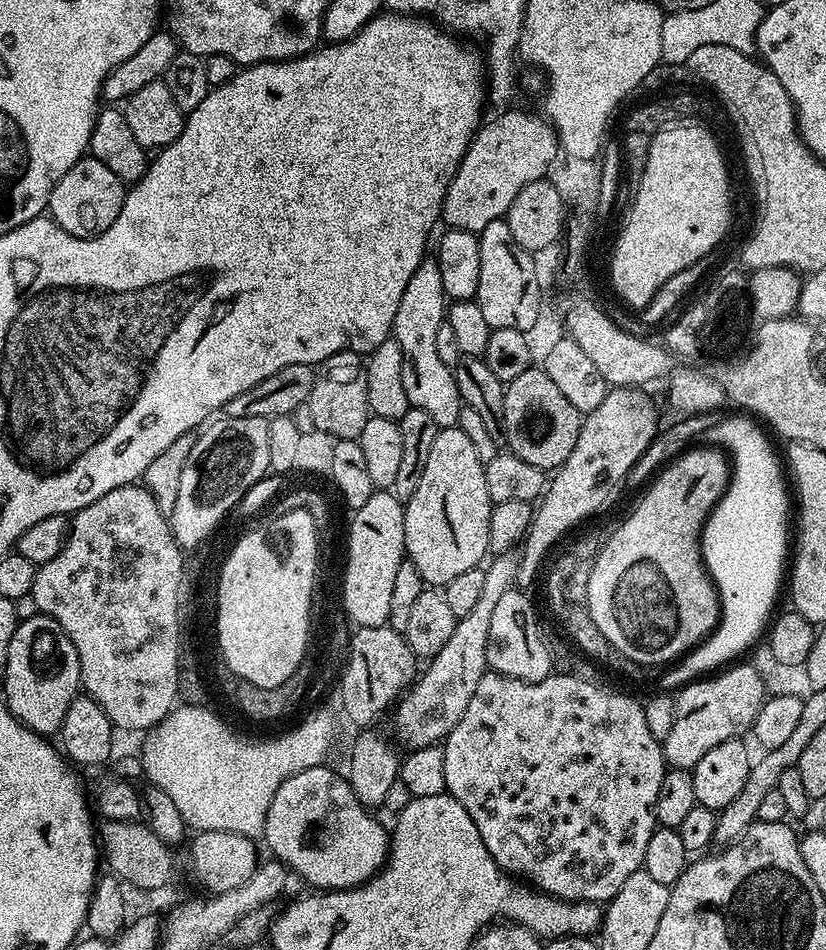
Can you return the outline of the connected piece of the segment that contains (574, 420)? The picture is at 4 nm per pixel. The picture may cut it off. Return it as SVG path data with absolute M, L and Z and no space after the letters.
M533 366L526 374L518 374L504 389L503 439L508 439L507 451L513 452L522 462L545 470L555 470L570 458L574 442L582 423L582 414L562 395L562 390L550 382L543 367Z

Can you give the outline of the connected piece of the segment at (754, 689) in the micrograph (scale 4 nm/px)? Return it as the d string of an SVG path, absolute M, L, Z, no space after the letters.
M737 663L737 668L729 667L729 672L697 678L679 689L680 696L675 697L676 717L670 734L662 741L664 759L673 768L692 769L702 758L722 742L743 737L751 729L760 705L766 699L764 680L756 668L748 664Z

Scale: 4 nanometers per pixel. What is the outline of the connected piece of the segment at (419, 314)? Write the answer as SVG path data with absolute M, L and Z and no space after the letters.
M425 258L414 270L414 278L406 282L402 302L398 302L398 314L394 314L392 330L398 346L402 346L405 366L402 384L406 386L406 398L411 407L426 410L440 428L455 428L460 422L462 401L456 385L456 373L442 358L438 358L438 326L446 320L446 295L442 286L442 274L437 261Z

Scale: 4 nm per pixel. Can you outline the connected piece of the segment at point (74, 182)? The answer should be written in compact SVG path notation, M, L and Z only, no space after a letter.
M88 154L70 166L62 178L58 178L48 199L47 211L50 219L62 230L88 240L92 236L101 236L116 221L124 205L125 195L126 185L118 178L118 174Z

